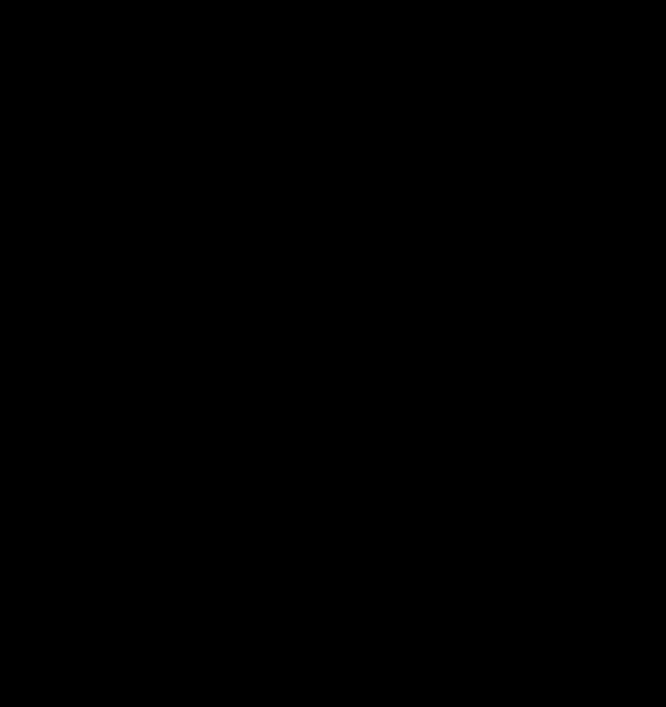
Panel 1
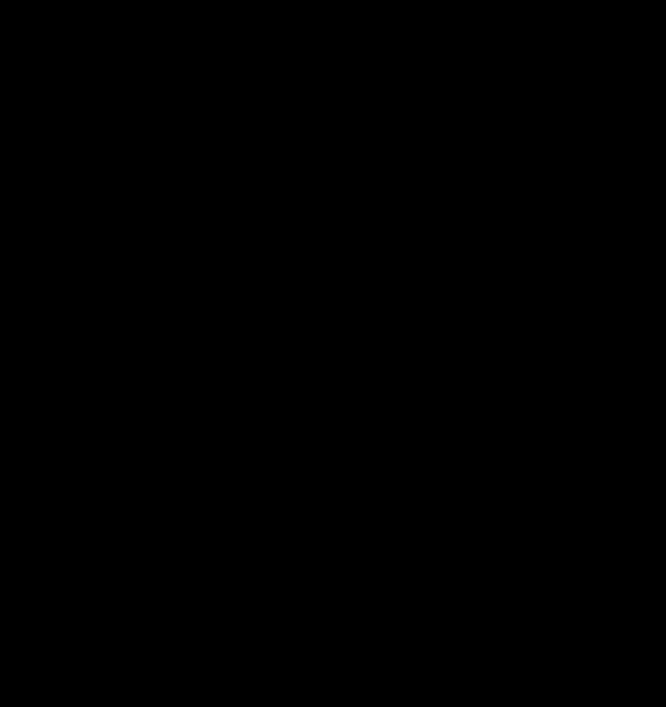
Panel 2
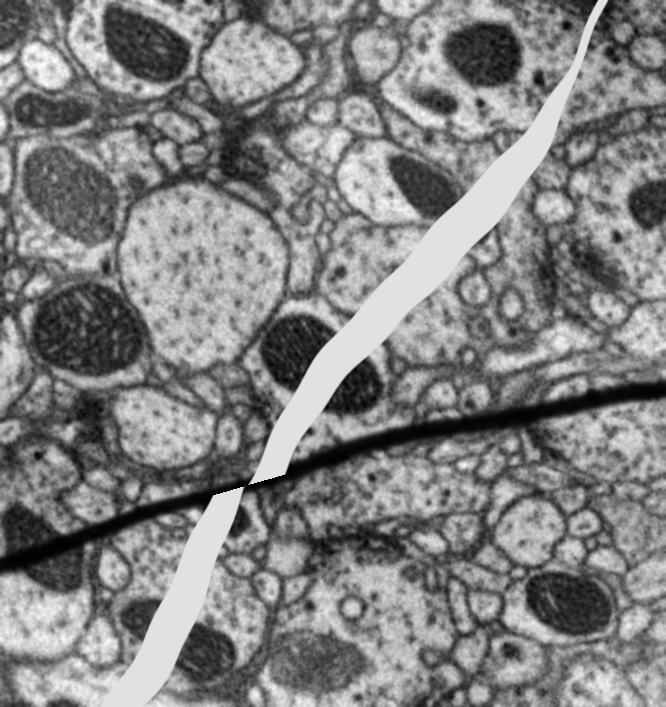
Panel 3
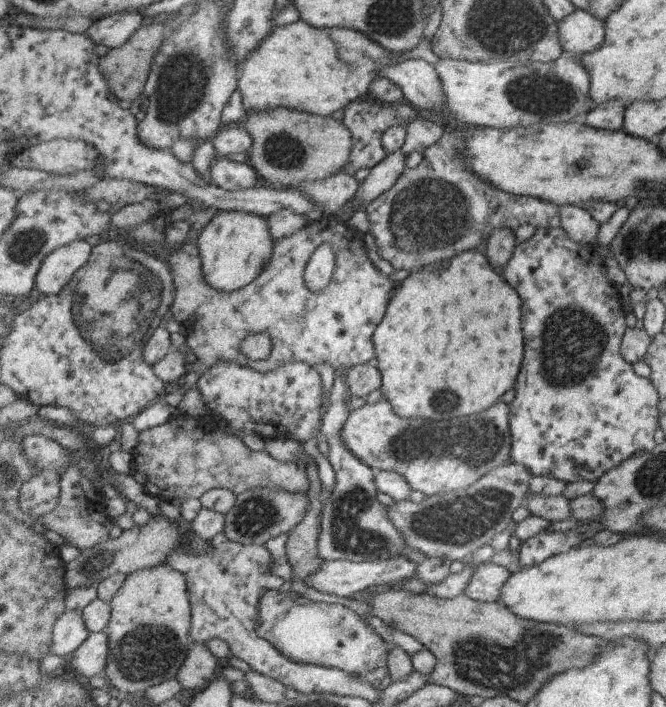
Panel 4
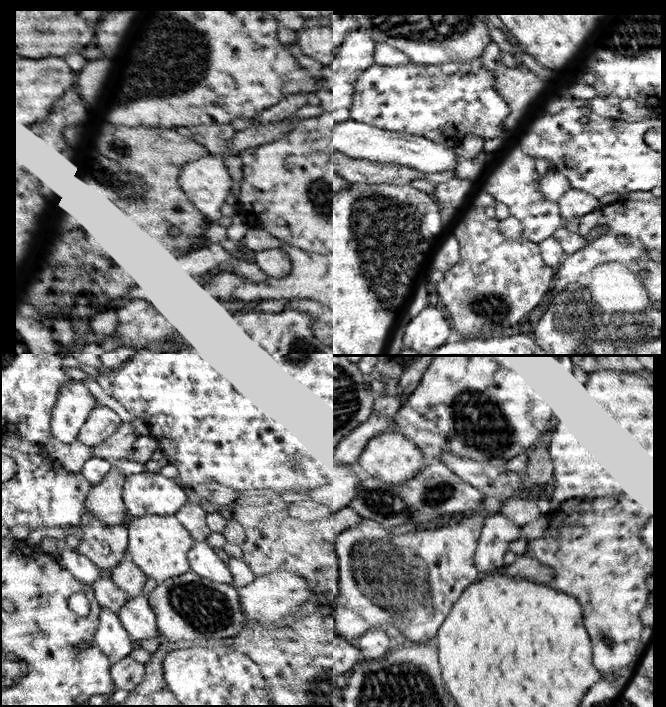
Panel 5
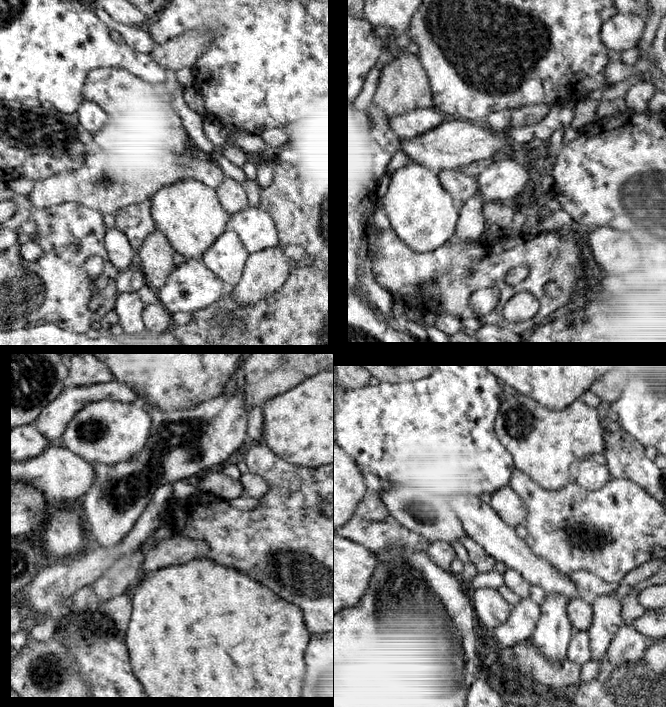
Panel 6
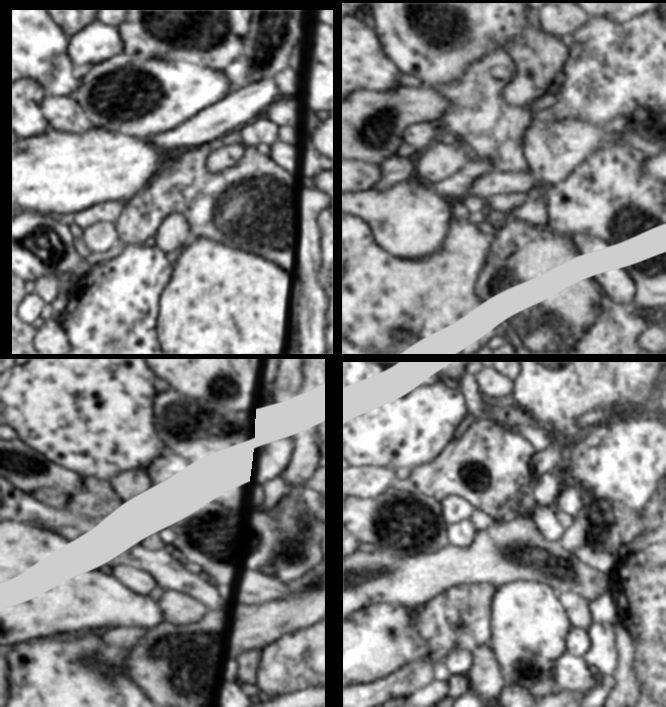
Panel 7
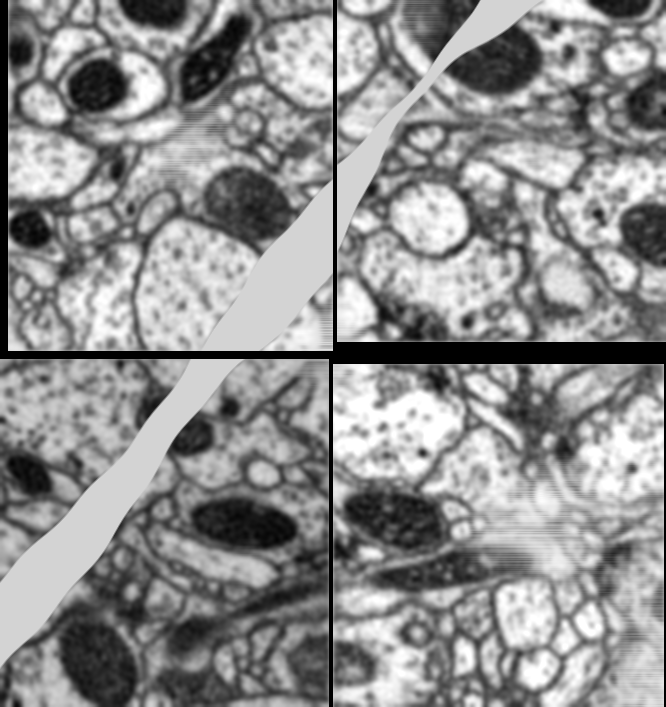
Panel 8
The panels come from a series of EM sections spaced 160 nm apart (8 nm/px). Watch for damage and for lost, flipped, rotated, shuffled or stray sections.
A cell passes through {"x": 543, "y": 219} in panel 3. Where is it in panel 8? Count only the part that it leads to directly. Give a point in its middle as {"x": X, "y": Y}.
{"x": 479, "y": 174}

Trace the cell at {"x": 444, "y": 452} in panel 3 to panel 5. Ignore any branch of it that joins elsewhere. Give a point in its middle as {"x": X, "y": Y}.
{"x": 120, "y": 444}

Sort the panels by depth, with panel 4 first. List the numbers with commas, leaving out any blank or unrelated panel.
4, 7, 8, 6, 5, 3

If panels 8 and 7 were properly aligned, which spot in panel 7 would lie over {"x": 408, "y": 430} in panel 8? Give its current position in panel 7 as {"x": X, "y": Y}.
{"x": 402, "y": 426}

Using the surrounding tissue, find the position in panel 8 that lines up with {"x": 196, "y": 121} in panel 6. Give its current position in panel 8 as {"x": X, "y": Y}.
{"x": 540, "y": 499}

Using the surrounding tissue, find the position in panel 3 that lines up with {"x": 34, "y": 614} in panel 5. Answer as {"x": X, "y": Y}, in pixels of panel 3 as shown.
{"x": 386, "y": 605}

